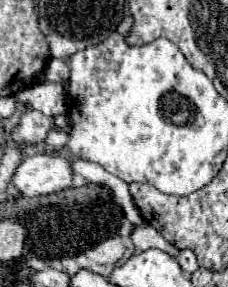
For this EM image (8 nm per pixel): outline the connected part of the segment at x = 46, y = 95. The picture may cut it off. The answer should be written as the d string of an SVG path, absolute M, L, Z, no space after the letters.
M42 82L34 84L32 88L26 88L16 94L16 100L20 104L26 104L34 110L40 110L42 114L56 116L56 114L66 114L66 90L62 84L54 82Z

